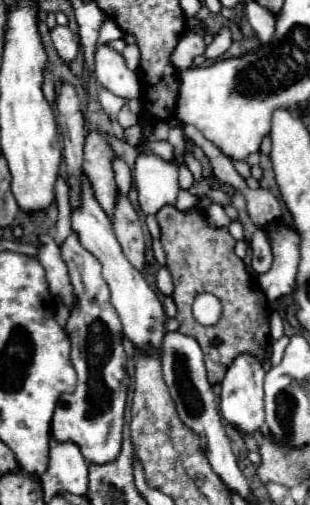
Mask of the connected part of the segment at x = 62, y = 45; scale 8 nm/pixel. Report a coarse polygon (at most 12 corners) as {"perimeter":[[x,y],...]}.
{"perimeter":[[69,27],[51,29],[51,39],[63,61],[73,61],[79,45]]}

